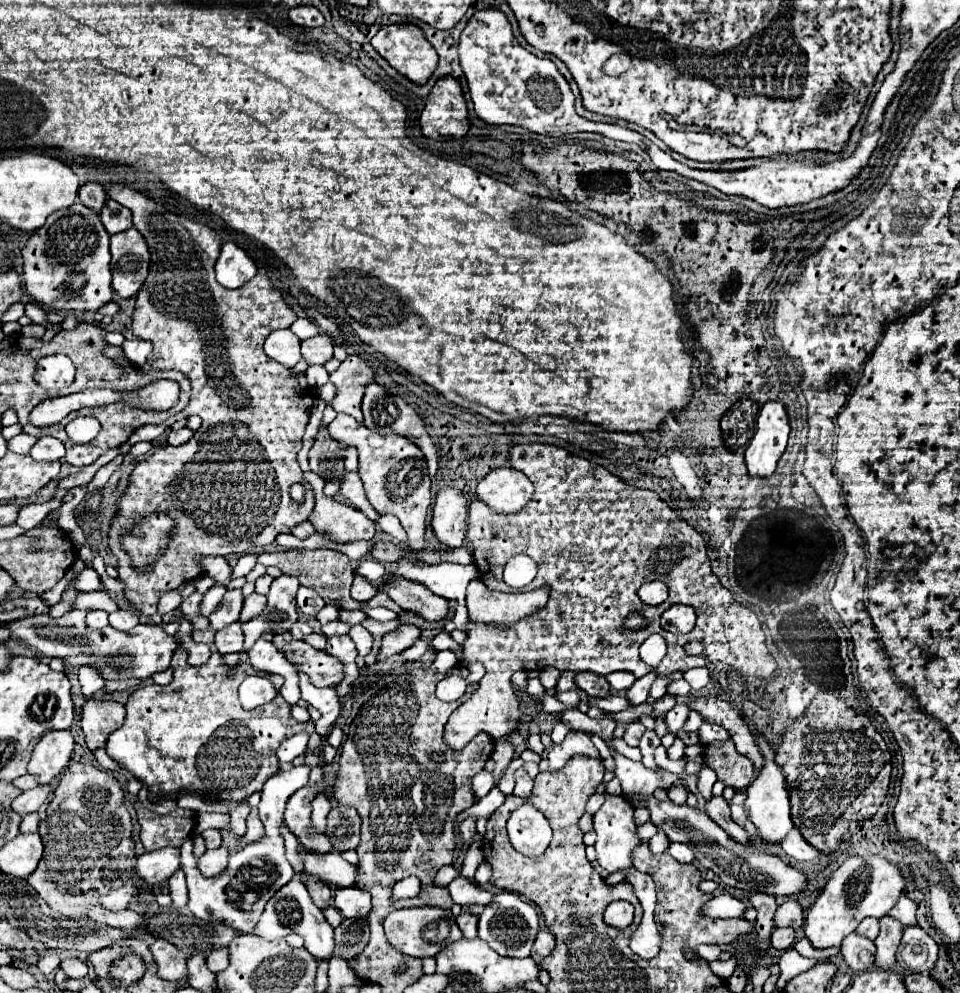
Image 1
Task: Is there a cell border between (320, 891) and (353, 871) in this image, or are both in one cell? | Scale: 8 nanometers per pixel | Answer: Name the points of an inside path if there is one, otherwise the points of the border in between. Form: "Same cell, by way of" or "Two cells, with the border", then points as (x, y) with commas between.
Two cells, with the border (303, 876), (314, 876), (335, 888)

